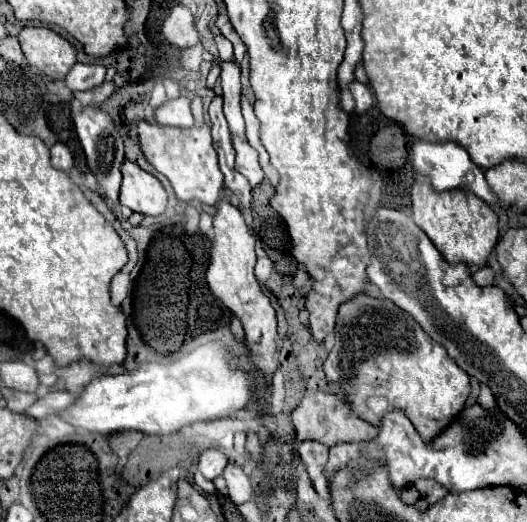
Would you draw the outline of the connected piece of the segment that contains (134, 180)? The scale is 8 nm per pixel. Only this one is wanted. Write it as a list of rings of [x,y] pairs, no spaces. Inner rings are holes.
[[[128,160],[122,166],[122,176],[120,204],[144,216],[160,216],[166,210],[166,190],[158,178]]]

